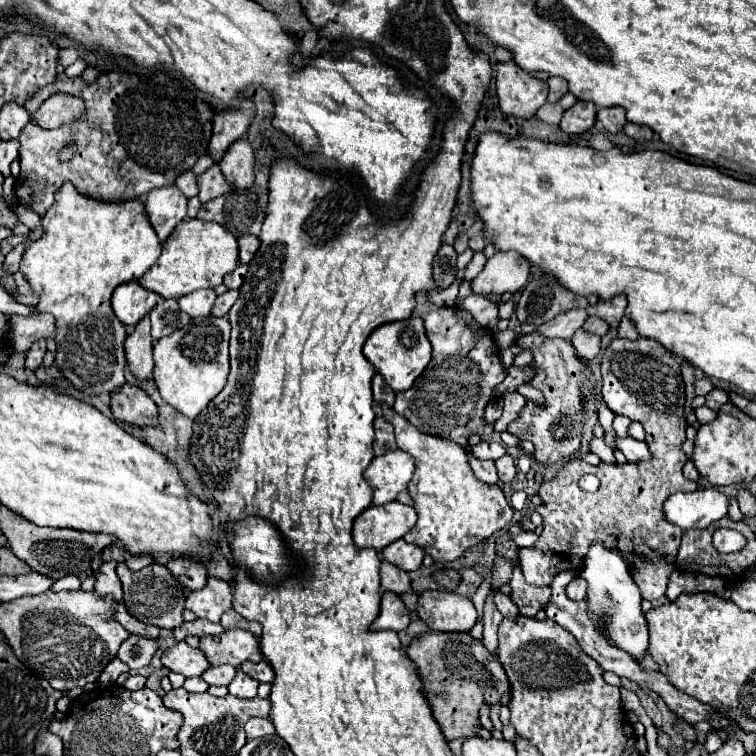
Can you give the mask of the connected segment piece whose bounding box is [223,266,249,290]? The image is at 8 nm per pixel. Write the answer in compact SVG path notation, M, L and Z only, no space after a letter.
M239 266L237 270L233 270L233 272L229 272L227 276L225 276L225 286L227 288L233 288L233 290L237 290L241 284L243 284L243 278L245 278L245 274L247 274L247 266Z

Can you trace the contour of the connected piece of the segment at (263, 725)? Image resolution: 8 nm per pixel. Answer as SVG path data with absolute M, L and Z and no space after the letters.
M251 718L245 724L245 732L247 732L247 738L253 740L253 738L275 734L275 728L273 728L273 724L271 724L269 718Z

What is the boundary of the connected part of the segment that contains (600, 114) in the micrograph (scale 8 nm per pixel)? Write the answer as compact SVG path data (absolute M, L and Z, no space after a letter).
M613 106L613 108L601 108L597 110L597 122L605 126L605 130L609 134L617 134L623 130L625 126L625 110L619 108L619 106Z

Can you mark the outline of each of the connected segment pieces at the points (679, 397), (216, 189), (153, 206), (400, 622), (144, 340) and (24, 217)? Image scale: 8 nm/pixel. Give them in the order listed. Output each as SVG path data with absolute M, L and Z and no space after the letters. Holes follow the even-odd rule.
M613 338L603 352L601 376L603 402L613 414L621 414L643 424L651 460L625 464L601 462L599 466L591 466L579 458L565 462L565 466L539 488L545 502L545 506L537 508L543 516L543 532L535 546L519 548L519 562L529 584L551 586L559 572L579 572L585 564L589 546L593 542L601 542L611 552L619 552L623 556L643 598L651 602L665 594L683 538L681 528L667 524L663 502L675 492L697 490L697 484L687 480L681 472L689 460L681 452L687 428L685 386L677 358L657 344L657 340L649 338L637 338L633 342ZM583 474L595 474L599 478L601 484L595 494L579 488L579 478Z
M217 164L211 166L205 174L197 176L197 184L199 184L199 198L201 198L203 204L209 202L209 200L213 200L213 198L217 198L217 196L223 196L229 190L233 190L227 184L227 180L225 180L225 176L219 170Z
M177 186L169 188L155 188L143 200L151 226L157 232L159 240L165 242L173 228L185 218L187 214L187 198L177 192Z
M385 592L383 602L381 602L381 614L373 622L373 628L401 632L409 626L409 622L411 622L411 614L407 606L403 604L403 600L393 592Z
M145 316L135 324L133 332L125 338L125 356L133 376L139 380L151 378L151 370L153 370L153 354L151 354L153 340L149 330L151 330L149 316Z
M17 206L15 208L15 214L19 218L19 222L23 222L29 230L35 230L37 224L41 226L41 218L31 210L31 208L25 208L25 206Z

